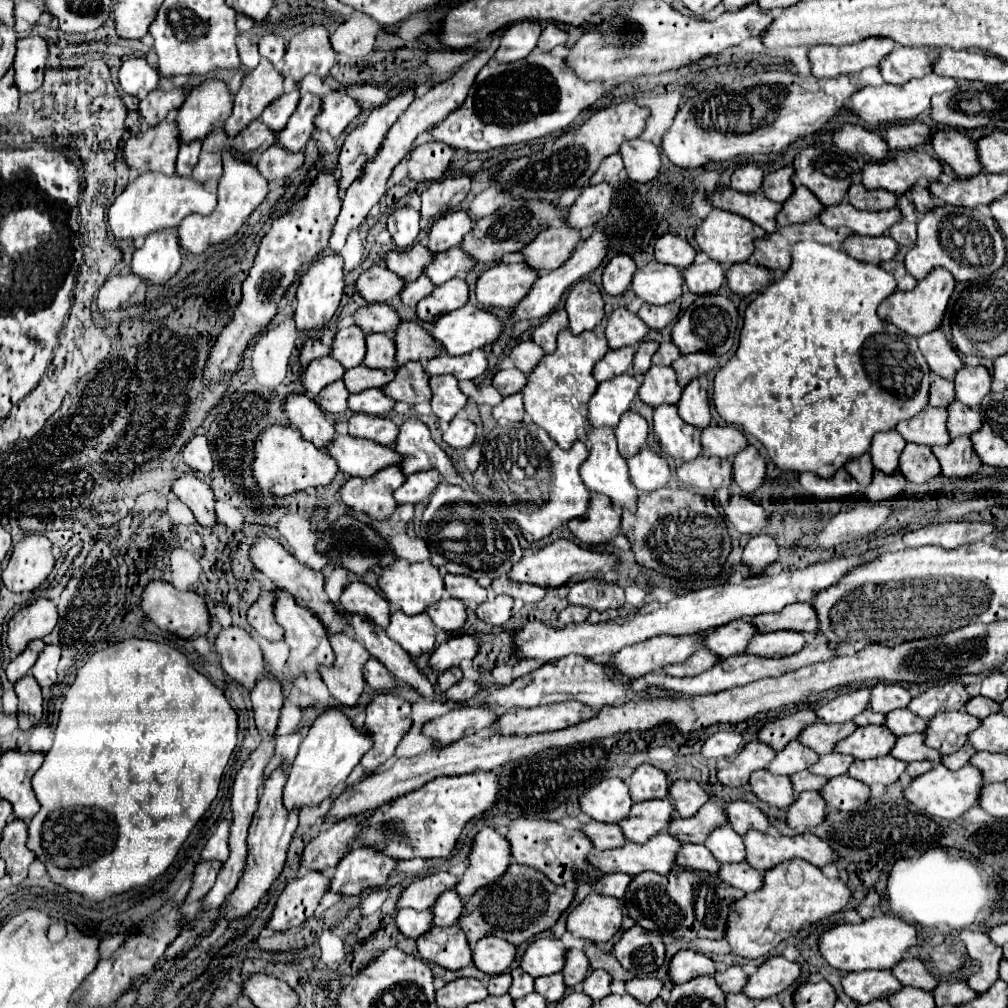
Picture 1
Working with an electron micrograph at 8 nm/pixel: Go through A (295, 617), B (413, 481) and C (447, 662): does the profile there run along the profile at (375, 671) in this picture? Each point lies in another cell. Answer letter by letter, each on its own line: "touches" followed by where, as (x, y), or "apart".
A: apart
B: apart
C: apart

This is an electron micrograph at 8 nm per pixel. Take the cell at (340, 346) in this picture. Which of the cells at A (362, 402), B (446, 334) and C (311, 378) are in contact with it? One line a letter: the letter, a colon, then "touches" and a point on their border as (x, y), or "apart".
A: apart
B: apart
C: touches (338, 361)

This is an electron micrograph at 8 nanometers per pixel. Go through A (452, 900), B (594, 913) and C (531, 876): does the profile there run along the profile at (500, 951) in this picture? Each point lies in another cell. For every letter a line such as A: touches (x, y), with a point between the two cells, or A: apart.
A: apart
B: apart
C: touches (497, 937)

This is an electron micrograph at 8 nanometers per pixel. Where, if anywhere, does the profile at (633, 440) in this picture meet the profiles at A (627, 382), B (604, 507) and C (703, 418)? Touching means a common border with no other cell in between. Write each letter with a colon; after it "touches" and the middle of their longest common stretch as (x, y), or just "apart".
A: touches (622, 414)
B: apart
C: apart

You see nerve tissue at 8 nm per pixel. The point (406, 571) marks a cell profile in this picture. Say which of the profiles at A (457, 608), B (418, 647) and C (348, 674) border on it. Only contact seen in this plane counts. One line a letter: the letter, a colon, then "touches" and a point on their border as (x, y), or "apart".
A: touches (434, 603)
B: touches (407, 613)
C: apart

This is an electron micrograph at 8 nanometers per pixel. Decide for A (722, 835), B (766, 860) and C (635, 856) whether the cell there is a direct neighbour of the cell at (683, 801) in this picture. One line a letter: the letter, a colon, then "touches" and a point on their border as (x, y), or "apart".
A: apart
B: apart
C: apart

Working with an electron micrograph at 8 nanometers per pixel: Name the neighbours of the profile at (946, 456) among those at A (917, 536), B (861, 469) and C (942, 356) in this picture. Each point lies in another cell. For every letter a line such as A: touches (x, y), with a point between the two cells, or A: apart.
A: apart
B: apart
C: apart

